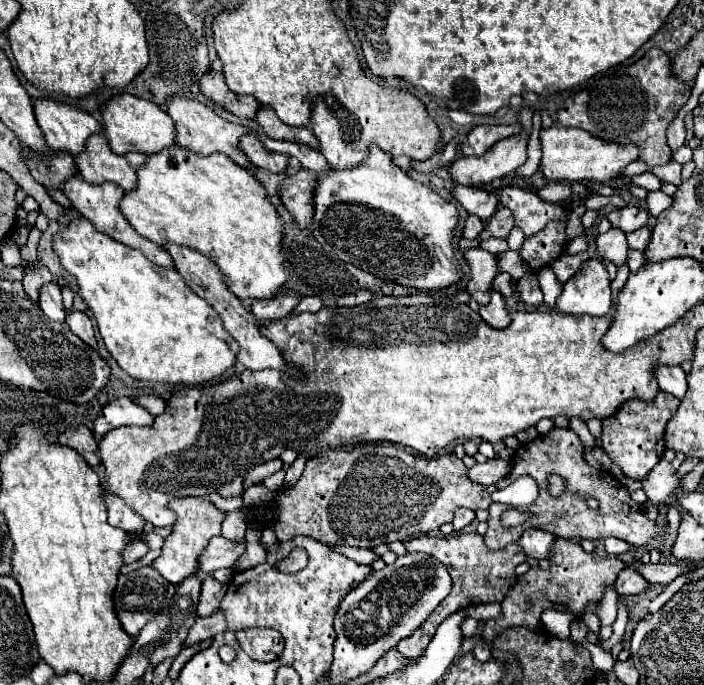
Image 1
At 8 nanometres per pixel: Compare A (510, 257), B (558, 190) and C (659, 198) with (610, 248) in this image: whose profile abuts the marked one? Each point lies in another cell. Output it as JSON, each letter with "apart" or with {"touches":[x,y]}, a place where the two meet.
{"A":"apart","B":"apart","C":"apart"}

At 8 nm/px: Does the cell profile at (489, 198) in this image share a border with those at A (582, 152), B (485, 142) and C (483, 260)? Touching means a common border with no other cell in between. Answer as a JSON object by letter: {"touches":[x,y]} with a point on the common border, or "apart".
{"A":"apart","B":"apart","C":"apart"}

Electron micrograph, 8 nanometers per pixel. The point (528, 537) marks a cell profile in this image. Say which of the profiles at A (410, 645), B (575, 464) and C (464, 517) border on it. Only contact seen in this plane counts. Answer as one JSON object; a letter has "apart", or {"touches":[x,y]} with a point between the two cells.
{"A":{"touches":[522,548]},"B":{"touches":[538,528]},"C":"apart"}

